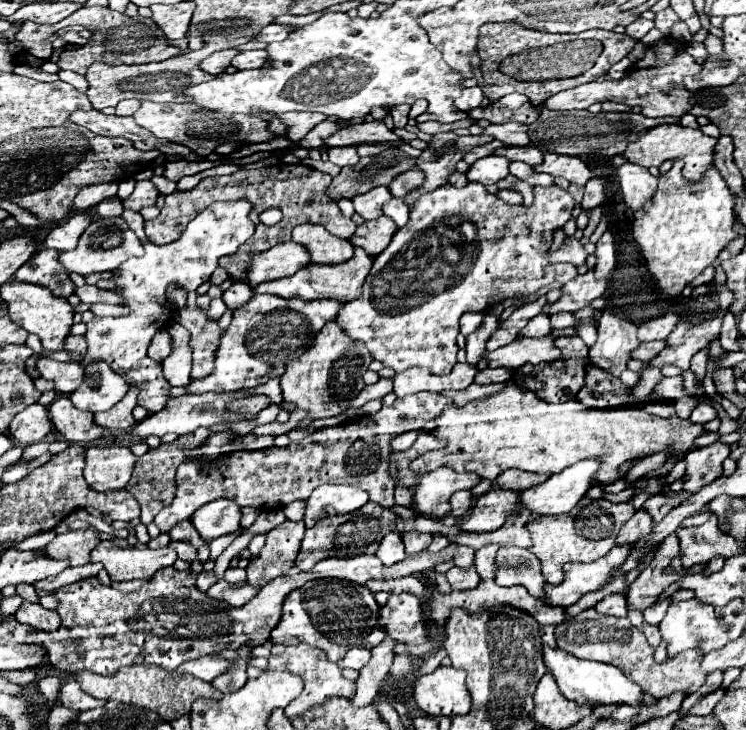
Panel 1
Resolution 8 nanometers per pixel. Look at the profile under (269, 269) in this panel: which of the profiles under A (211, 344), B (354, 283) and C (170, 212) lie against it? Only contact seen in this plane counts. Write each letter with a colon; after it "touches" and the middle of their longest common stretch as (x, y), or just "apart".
A: apart
B: touches (283, 278)
C: touches (283, 241)

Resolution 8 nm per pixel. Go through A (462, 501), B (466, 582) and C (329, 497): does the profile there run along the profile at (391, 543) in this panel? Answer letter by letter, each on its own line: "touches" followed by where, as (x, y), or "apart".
A: apart
B: apart
C: apart

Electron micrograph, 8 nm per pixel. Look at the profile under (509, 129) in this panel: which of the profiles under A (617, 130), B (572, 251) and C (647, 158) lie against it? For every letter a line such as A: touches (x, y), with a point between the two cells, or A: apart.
A: touches (528, 135)
B: apart
C: apart

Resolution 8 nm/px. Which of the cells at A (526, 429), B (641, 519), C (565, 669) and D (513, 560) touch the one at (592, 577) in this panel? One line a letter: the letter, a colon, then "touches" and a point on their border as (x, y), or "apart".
A: apart
B: touches (624, 543)
C: apart
D: touches (543, 592)

